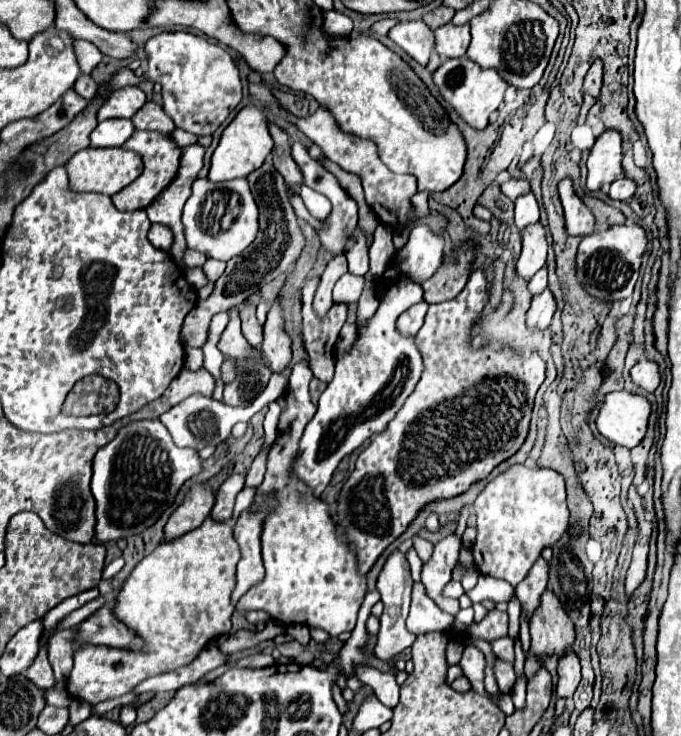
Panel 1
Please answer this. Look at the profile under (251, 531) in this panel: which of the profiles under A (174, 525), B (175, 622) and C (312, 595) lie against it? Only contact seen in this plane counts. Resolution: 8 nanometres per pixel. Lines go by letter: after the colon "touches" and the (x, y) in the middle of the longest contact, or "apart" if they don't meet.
A: apart
B: touches (236, 564)
C: touches (260, 541)

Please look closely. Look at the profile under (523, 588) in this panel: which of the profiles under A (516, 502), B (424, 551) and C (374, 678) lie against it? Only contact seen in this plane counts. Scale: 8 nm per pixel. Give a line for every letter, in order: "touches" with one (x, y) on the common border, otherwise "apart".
A: touches (527, 571)
B: apart
C: apart

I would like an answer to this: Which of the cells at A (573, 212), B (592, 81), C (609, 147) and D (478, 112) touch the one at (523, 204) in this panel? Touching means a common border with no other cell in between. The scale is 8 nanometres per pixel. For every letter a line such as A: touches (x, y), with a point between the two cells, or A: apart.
A: apart
B: apart
C: apart
D: apart

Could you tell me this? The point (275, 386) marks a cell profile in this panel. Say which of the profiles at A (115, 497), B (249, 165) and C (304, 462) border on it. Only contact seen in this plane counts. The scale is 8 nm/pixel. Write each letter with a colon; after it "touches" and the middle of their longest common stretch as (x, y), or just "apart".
A: touches (173, 439)
B: apart
C: apart

